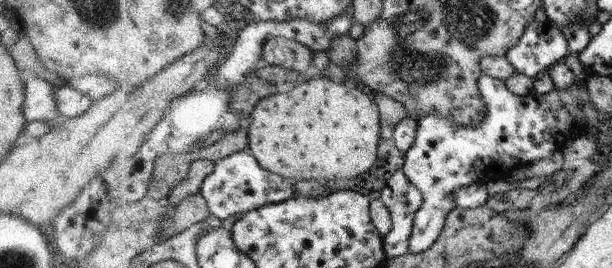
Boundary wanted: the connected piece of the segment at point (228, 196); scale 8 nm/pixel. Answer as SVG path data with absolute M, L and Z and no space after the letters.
M249 150L237 152L216 163L211 176L203 184L202 193L217 218L231 220L233 216L246 215L247 212L257 210L267 204L277 204L295 197L295 183L296 181L289 177L263 168L257 157Z

